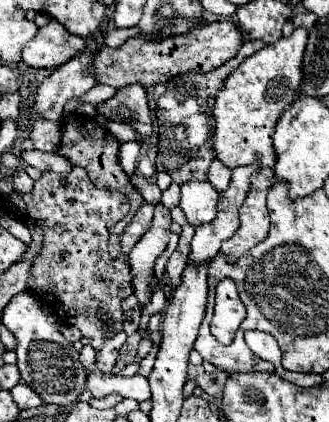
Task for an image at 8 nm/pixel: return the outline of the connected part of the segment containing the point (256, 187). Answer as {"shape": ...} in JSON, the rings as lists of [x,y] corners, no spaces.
{"shape":[[[261,168],[251,176],[251,190],[239,208],[241,228],[231,236],[223,246],[221,254],[227,262],[239,260],[245,252],[249,252],[255,244],[259,244],[269,234],[269,208],[267,208],[267,194],[275,182],[273,168]]]}

